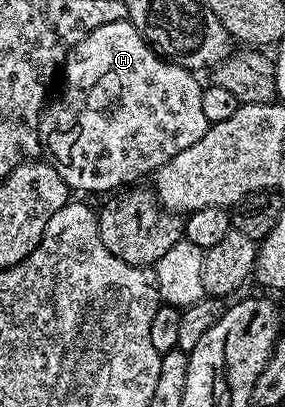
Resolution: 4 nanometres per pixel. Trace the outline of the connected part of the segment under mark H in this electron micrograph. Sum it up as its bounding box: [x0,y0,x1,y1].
[40,20,210,194]

